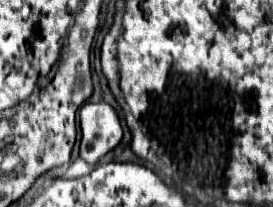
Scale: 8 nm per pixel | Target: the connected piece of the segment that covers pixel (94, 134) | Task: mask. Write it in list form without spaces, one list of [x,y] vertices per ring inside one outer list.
[[[85,103],[81,107],[81,159],[97,165],[123,137],[115,109],[107,103]]]

